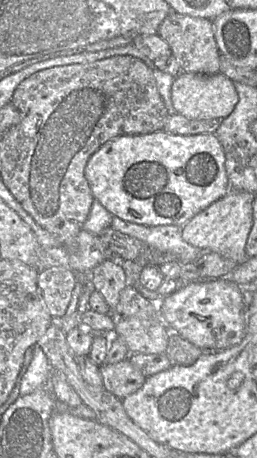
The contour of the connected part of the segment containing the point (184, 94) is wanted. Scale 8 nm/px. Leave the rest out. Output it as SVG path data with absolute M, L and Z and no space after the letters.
M182 72L172 84L171 100L176 113L189 119L223 120L234 111L239 96L234 82L221 72L214 75Z

